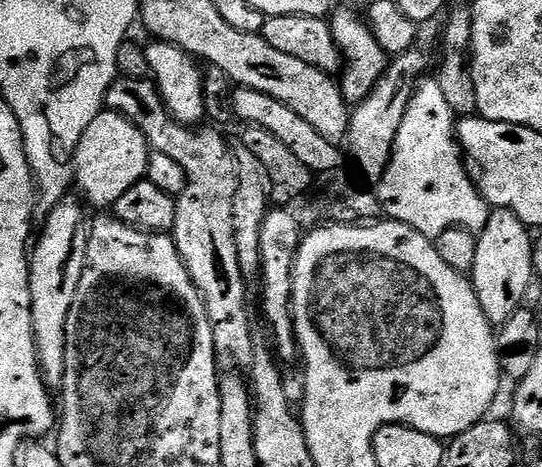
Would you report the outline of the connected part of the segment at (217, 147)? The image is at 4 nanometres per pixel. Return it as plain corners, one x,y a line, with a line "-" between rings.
121,76
115,78
106,93
106,106
115,110
120,116
124,116
132,124
136,124
136,128
140,128
140,132
146,138
146,143
149,144
153,153
172,156
172,160
176,160
176,164
184,168
186,187
184,192
176,198
178,207
172,237
196,288
202,293
208,318
214,325
215,351
222,356
227,354
232,361
239,362
242,368
249,367
254,361
256,339
250,331
250,306
246,303
248,278
240,268
234,239
232,204
236,200
236,184
238,183
238,160
235,151
233,149
230,151
230,146
222,139
220,131
198,130
177,122
162,103
162,94
150,78
130,79

